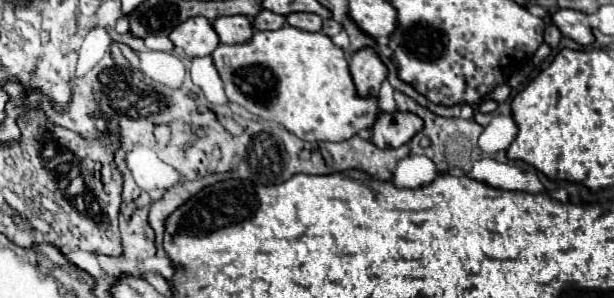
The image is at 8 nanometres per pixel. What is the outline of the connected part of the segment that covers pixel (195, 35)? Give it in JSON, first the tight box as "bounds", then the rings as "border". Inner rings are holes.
{"bounds":[169,17,219,57],"border":[[[191,17],[183,21],[169,33],[169,39],[177,49],[183,49],[187,57],[211,55],[219,45],[219,37],[211,29],[211,21],[205,17]]]}

